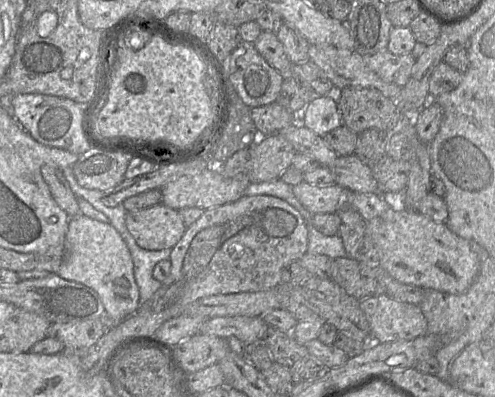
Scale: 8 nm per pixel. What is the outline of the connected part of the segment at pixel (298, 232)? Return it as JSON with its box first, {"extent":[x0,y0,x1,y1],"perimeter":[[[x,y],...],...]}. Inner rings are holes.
{"extent":[63,195,308,376],"perimeter":[[[244,195],[239,200],[214,207],[204,211],[204,214],[191,226],[187,227],[180,241],[171,249],[169,260],[171,262],[171,272],[168,279],[162,284],[155,294],[146,302],[141,303],[137,311],[123,319],[120,323],[110,326],[104,335],[87,350],[63,351],[68,353],[79,353],[80,366],[87,376],[100,374],[101,368],[108,354],[123,339],[134,335],[154,335],[155,331],[166,321],[180,316],[184,312],[184,307],[201,298],[212,295],[226,295],[241,292],[257,292],[276,288],[281,283],[282,270],[290,263],[298,261],[308,250],[308,229],[305,220],[300,212],[286,201],[269,195]]]}

